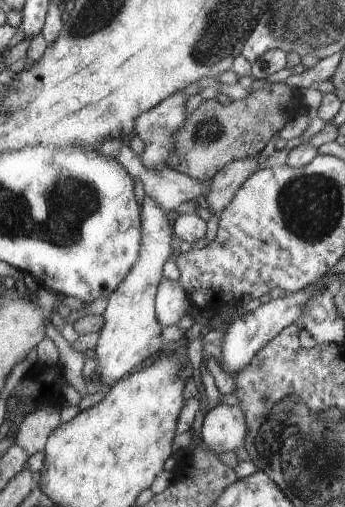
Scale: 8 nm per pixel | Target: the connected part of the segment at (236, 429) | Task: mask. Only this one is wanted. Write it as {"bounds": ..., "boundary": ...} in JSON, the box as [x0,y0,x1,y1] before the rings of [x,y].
{"bounds":[200,404,248,454],"boundary":[[[218,404],[206,414],[200,437],[217,454],[245,447],[248,420],[240,406]]]}

